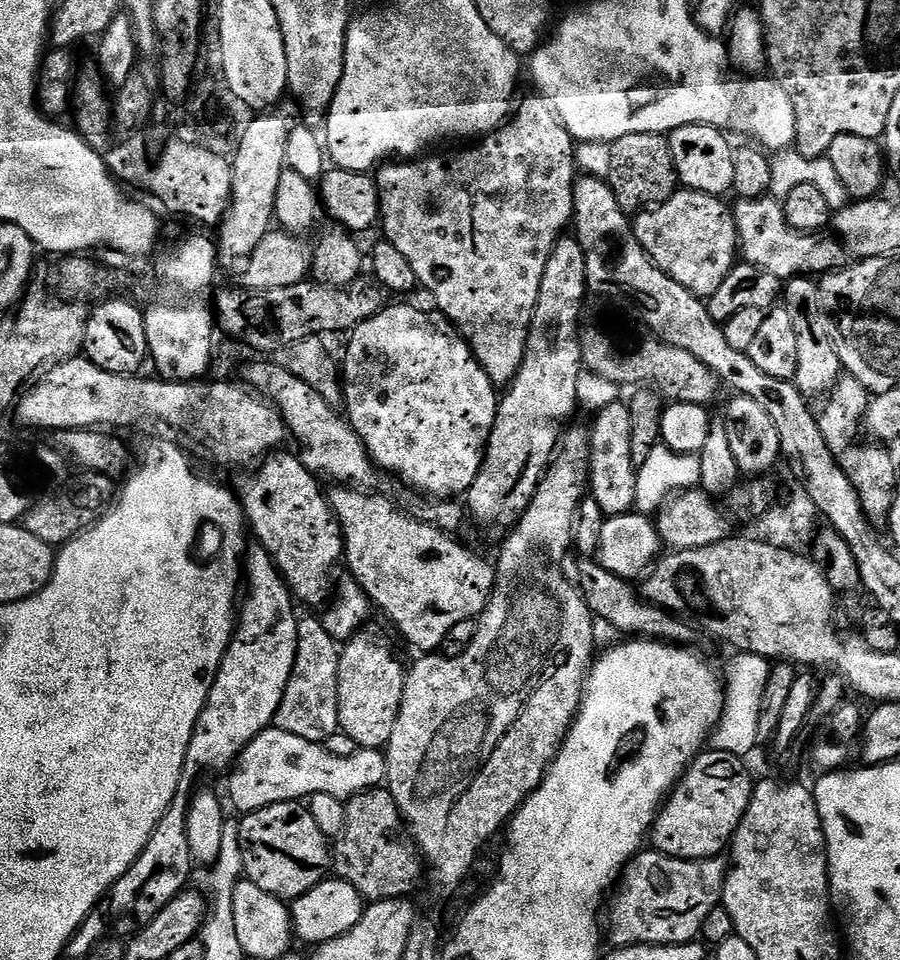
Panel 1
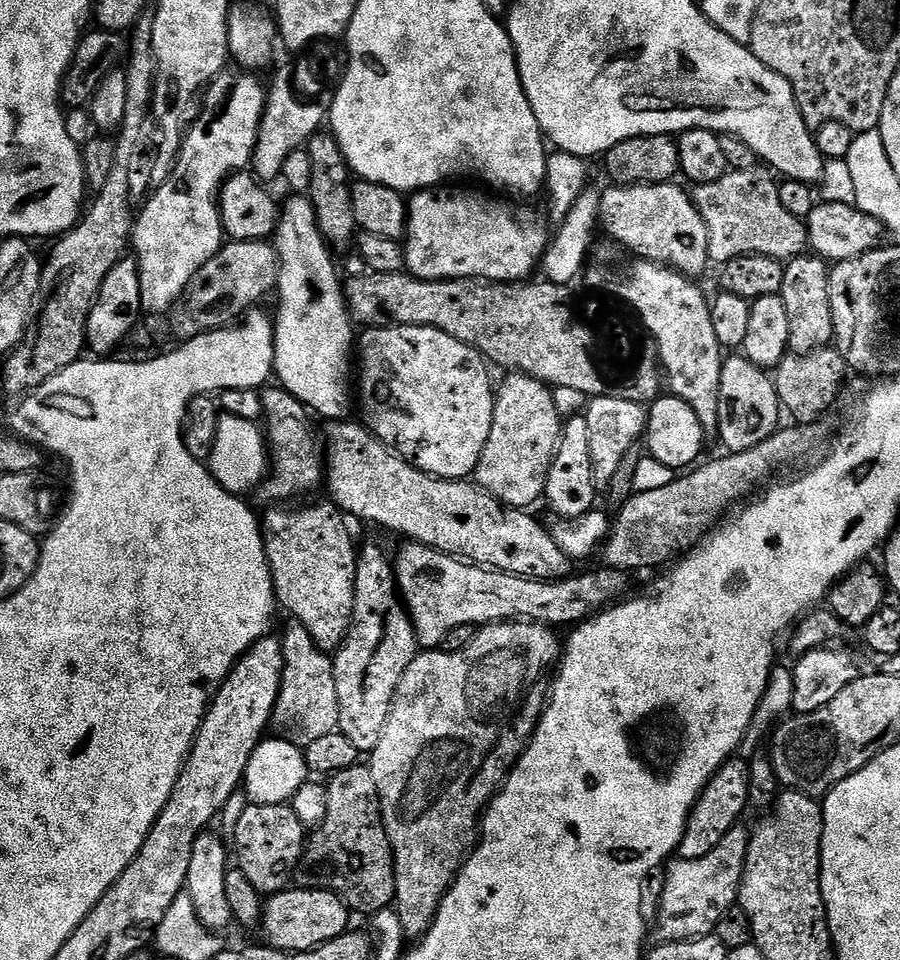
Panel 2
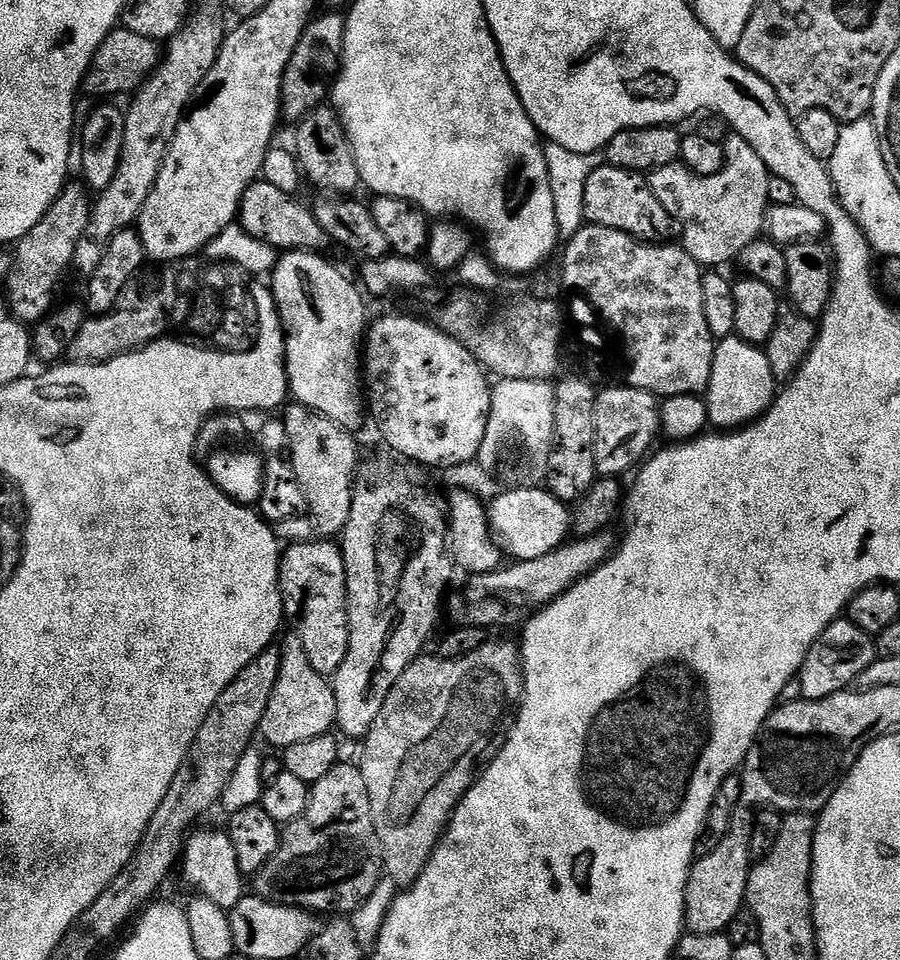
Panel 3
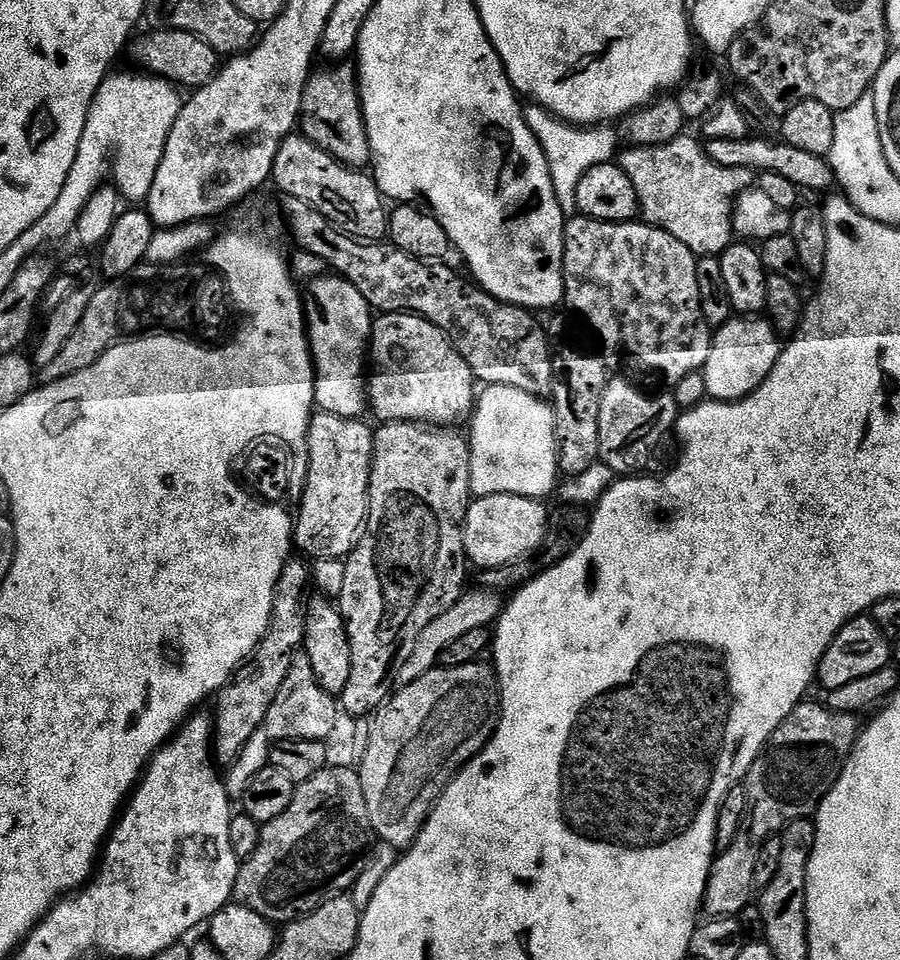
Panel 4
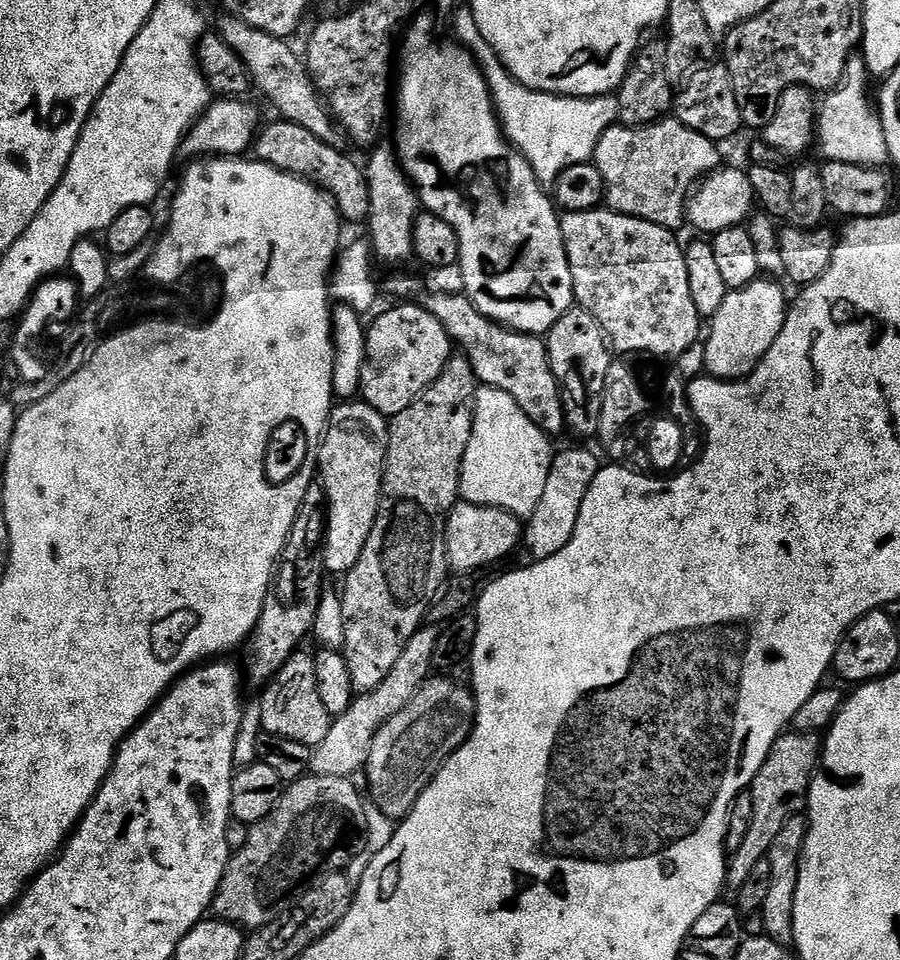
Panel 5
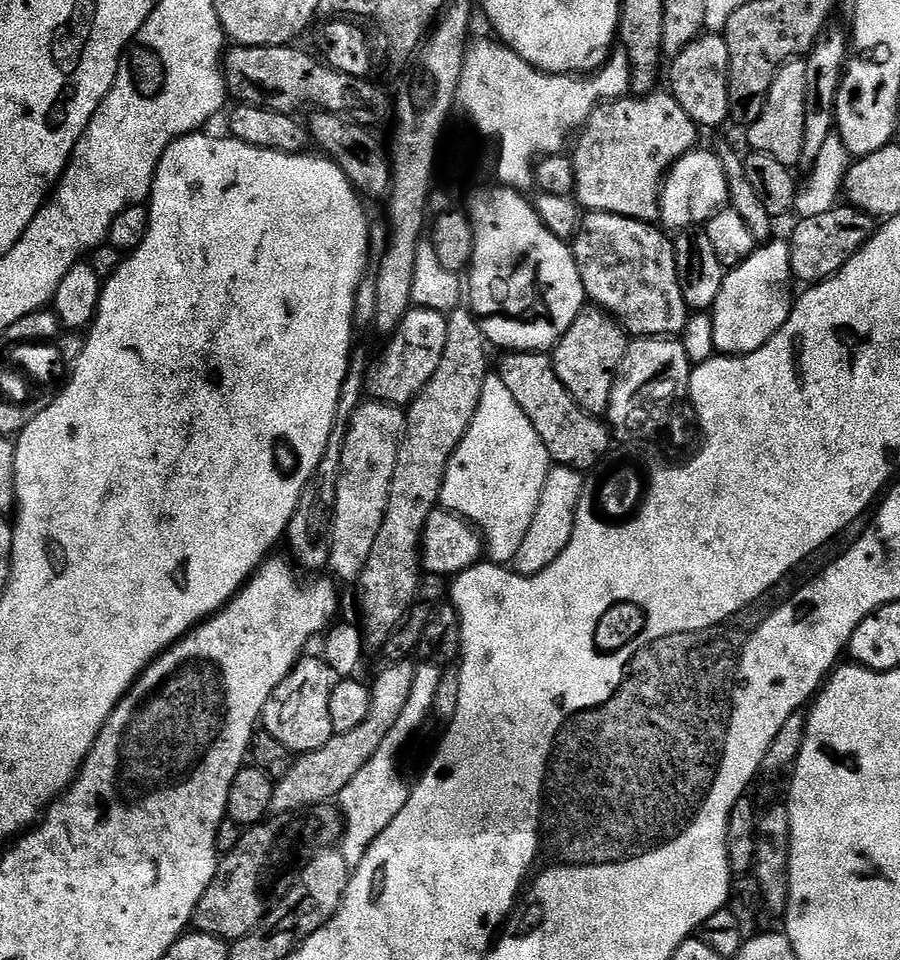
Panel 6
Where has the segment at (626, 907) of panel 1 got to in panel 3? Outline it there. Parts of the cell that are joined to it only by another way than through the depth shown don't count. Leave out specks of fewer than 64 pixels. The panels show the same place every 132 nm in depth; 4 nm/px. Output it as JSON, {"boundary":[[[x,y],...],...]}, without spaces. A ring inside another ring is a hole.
{"boundary":[[[738,814],[732,819],[732,825],[726,834],[726,838],[722,838],[722,842],[718,842],[718,846],[709,856],[700,856],[693,863],[692,872],[688,875],[688,889],[684,903],[684,923],[687,931],[694,934],[724,932],[740,909],[745,907],[748,898],[748,876],[752,872],[754,863],[752,854],[748,851],[751,837],[752,824],[749,821],[744,821],[743,815]]]}

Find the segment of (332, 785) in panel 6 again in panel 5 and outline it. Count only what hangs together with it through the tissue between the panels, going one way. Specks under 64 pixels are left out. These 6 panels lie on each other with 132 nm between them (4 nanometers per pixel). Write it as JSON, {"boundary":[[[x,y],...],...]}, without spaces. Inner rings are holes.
{"boundary":[[[421,626],[406,642],[406,650],[402,650],[402,655],[398,657],[398,662],[394,662],[390,674],[386,674],[386,679],[382,686],[377,686],[375,690],[359,693],[353,699],[352,705],[346,710],[346,714],[333,719],[330,730],[322,743],[315,745],[312,754],[311,771],[318,776],[346,776],[355,777],[355,772],[365,767],[368,763],[370,746],[382,730],[382,726],[402,706],[410,703],[410,698],[418,694],[418,690],[430,679],[433,671],[432,659],[434,658],[434,646],[438,643],[440,628],[436,626]]]}

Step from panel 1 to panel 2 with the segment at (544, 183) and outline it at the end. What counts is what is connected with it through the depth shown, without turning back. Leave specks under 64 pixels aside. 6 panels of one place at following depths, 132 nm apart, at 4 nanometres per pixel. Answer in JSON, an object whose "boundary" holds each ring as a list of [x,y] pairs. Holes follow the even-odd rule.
{"boundary":[[[437,186],[434,188],[421,188],[420,191],[411,193],[410,199],[408,200],[408,231],[406,233],[406,239],[403,241],[403,246],[404,246],[404,267],[407,269],[409,273],[413,276],[417,276],[420,280],[495,280],[496,283],[498,284],[515,284],[517,282],[524,282],[529,279],[528,276],[531,274],[532,271],[539,269],[541,267],[542,261],[544,259],[544,251],[548,248],[548,242],[550,239],[550,231],[548,232],[548,224],[549,221],[546,219],[544,221],[544,216],[540,212],[535,212],[534,209],[532,208],[515,208],[514,205],[512,204],[507,204],[512,203],[509,202],[507,199],[504,200],[495,200],[494,197],[492,196],[487,196],[492,195],[489,194],[487,191],[484,192],[471,192],[470,189],[468,188],[452,188],[456,186]]]}

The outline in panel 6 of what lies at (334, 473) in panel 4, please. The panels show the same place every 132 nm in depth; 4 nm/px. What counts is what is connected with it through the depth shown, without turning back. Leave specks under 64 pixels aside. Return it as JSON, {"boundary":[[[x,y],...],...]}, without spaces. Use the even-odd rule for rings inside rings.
{"boundary":[[[374,399],[361,402],[350,418],[346,438],[342,442],[338,498],[328,555],[328,568],[337,581],[359,581],[362,570],[366,570],[366,562],[370,562],[370,550],[374,550],[374,538],[378,538],[378,530],[382,530],[386,514],[405,419],[403,407]]]}

